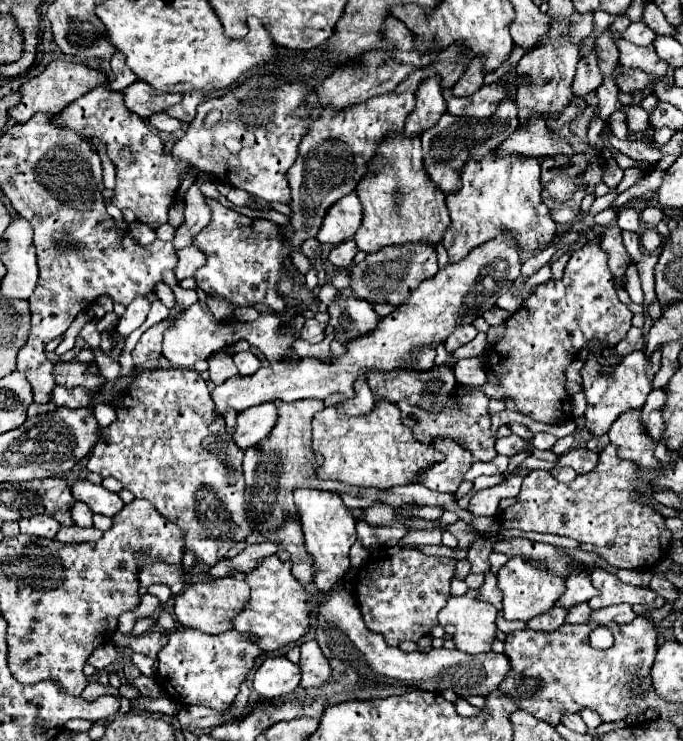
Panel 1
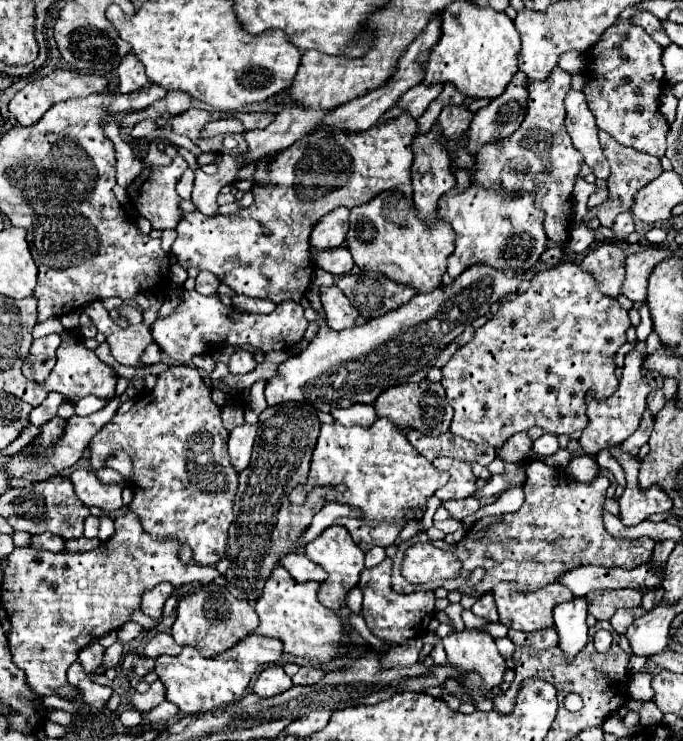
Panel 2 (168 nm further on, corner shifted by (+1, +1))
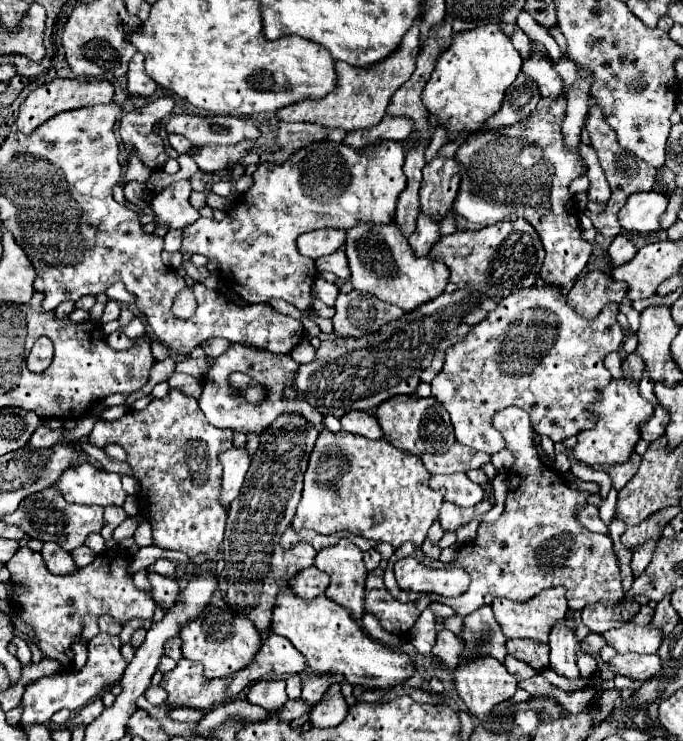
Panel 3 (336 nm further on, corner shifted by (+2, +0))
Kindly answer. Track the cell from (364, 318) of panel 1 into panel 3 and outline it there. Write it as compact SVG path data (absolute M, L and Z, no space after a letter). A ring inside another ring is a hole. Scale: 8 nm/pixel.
M321 277L313 283L313 297L321 299L321 301L323 301L325 305L329 305L329 307L335 305L337 295L339 295L339 287L337 287L335 283L329 283L329 281L321 279Z

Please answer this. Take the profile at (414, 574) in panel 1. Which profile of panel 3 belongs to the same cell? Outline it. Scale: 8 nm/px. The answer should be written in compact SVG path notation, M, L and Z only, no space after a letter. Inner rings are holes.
M379 567L367 575L365 611L373 613L387 631L397 635L407 635L419 617L415 603L401 603L385 589L383 569Z

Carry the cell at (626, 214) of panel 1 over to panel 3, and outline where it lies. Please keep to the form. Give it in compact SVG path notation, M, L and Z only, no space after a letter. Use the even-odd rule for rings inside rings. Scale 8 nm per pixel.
M617 235L609 247L609 257L611 257L613 267L629 263L635 257L635 253L637 253L637 249L627 235Z

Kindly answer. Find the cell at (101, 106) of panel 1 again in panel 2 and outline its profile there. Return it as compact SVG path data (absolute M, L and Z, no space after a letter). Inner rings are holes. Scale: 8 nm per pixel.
M134 140L134 142L132 142L132 152L134 152L134 156L144 164L144 168L142 168L142 172L134 178L134 182L126 188L126 190L128 190L128 198L130 198L130 206L132 206L140 216L144 216L146 220L150 220L152 228L156 228L156 230L176 228L176 224L178 224L180 218L182 218L182 212L180 212L180 208L178 208L180 196L176 194L174 186L176 186L176 182L182 178L184 170L188 168L186 160L178 154L178 156L174 156L172 164L168 164L168 166L150 166L150 164L144 162L144 158L146 158L146 154L148 154L148 144L146 144L144 140Z

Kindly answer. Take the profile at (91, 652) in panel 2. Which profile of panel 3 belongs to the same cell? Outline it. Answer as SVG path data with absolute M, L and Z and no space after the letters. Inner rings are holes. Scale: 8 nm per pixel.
M99 633L89 641L89 657L85 667L79 671L69 671L63 675L53 675L53 677L41 677L33 685L27 687L23 695L23 713L21 713L21 725L35 725L35 723L47 723L53 713L61 709L77 711L83 705L89 705L103 689L111 687L117 683L127 667L125 657L121 655L121 639L113 637L109 633Z

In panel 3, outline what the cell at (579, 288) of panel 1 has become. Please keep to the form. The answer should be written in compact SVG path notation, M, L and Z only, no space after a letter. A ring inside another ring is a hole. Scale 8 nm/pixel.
M531 287L519 289L497 303L497 309L489 311L487 317L469 329L469 333L447 349L445 367L433 379L433 397L447 409L455 439L475 451L495 455L505 447L501 433L491 425L497 411L505 407L519 407L531 415L531 427L537 435L547 435L551 441L565 441L583 429L593 429L595 415L587 411L587 405L597 401L603 389L609 385L611 375L603 365L603 359L623 345L623 331L617 323L619 305L603 307L597 321L587 321L567 305L565 295L553 287Z

